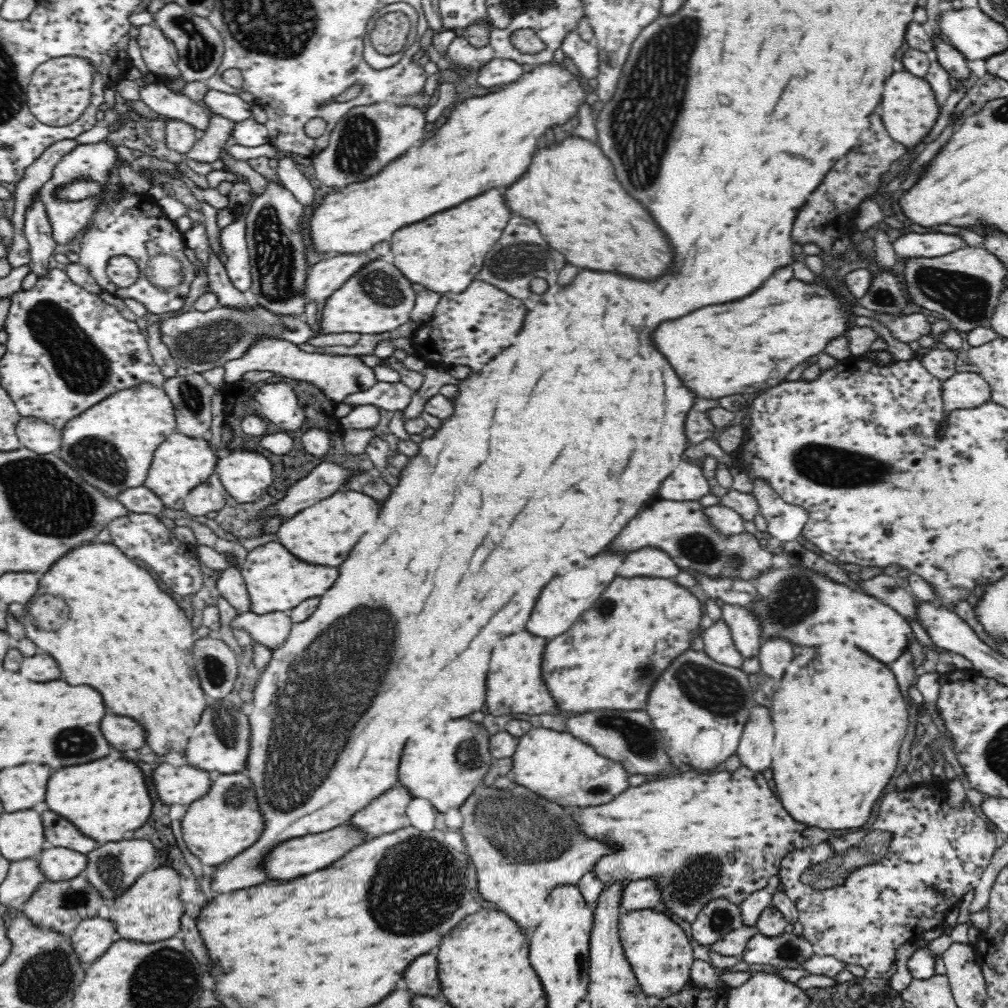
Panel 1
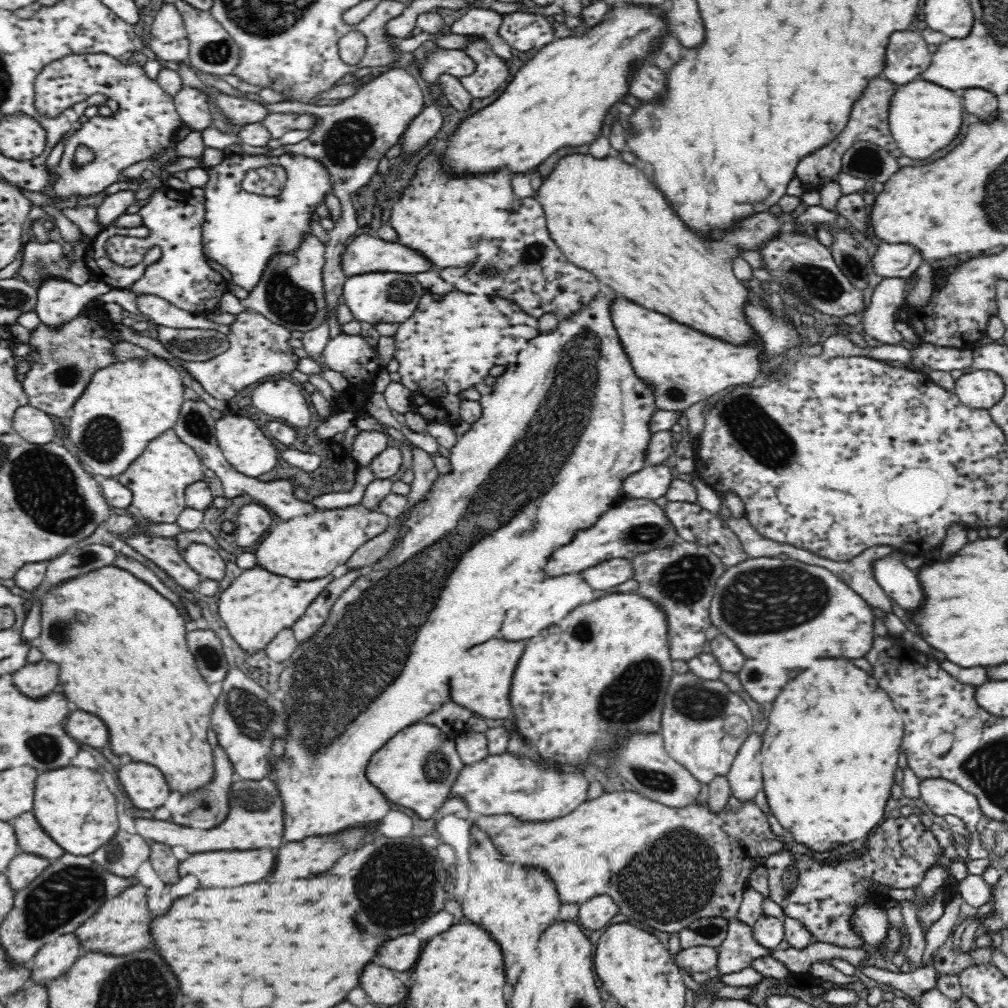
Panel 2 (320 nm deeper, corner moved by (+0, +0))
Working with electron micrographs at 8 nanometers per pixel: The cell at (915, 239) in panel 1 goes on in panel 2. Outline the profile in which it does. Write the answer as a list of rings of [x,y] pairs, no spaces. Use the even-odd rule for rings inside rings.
[[[878,242],[876,253],[872,256],[874,273],[884,278],[904,278],[906,280],[923,264],[921,253],[916,247],[908,244],[888,244]]]

